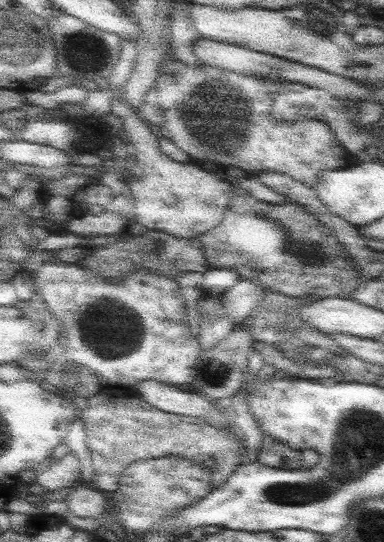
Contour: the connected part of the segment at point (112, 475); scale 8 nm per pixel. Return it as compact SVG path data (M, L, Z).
M112 385L99 392L88 399L88 405L80 416L95 470L95 487L100 491L114 492L121 472L138 460L164 456L194 460L210 470L210 490L224 486L244 462L250 462L246 457L246 441L235 429L218 429L208 424L204 417L179 416L153 408L139 396L136 388L114 388Z

